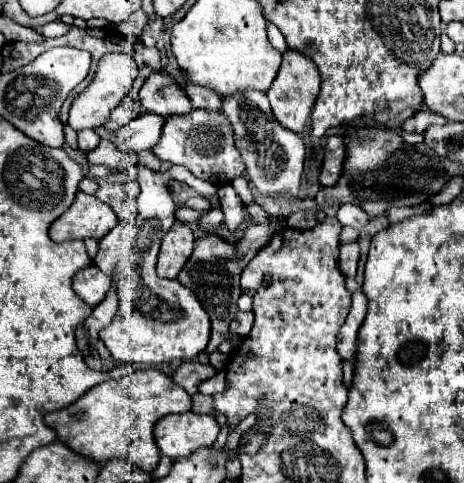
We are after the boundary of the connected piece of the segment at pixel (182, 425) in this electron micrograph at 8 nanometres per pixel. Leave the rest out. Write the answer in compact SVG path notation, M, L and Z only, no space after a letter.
M171 414L155 426L155 442L159 444L161 454L181 458L189 456L199 446L211 446L219 436L219 430L221 426L211 414Z

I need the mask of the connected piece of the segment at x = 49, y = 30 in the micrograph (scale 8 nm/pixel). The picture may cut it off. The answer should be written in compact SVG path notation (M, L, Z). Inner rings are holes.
M55 20L55 22L47 22L47 24L43 24L43 26L35 26L33 30L35 30L37 34L41 34L41 36L59 36L59 34L67 32L69 28L71 28L71 26L67 26L67 24L59 22L59 20Z

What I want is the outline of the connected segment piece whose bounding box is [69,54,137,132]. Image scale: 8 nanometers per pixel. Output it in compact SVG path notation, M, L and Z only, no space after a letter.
M105 54L101 60L99 60L99 66L97 66L97 72L95 72L95 78L93 82L89 84L89 88L85 92L81 92L71 108L69 108L69 126L73 130L83 130L83 128L97 128L97 126L103 126L111 114L111 110L123 100L123 96L131 90L133 82L137 78L137 66L135 66L135 60L131 60L131 56L127 54Z

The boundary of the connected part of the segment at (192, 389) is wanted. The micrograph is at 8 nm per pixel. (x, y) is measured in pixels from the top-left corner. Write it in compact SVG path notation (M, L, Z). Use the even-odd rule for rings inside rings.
M183 362L179 366L179 370L173 374L173 380L183 386L189 394L197 394L199 392L199 384L203 380L209 380L217 374L217 370L211 364L203 364L203 362Z

